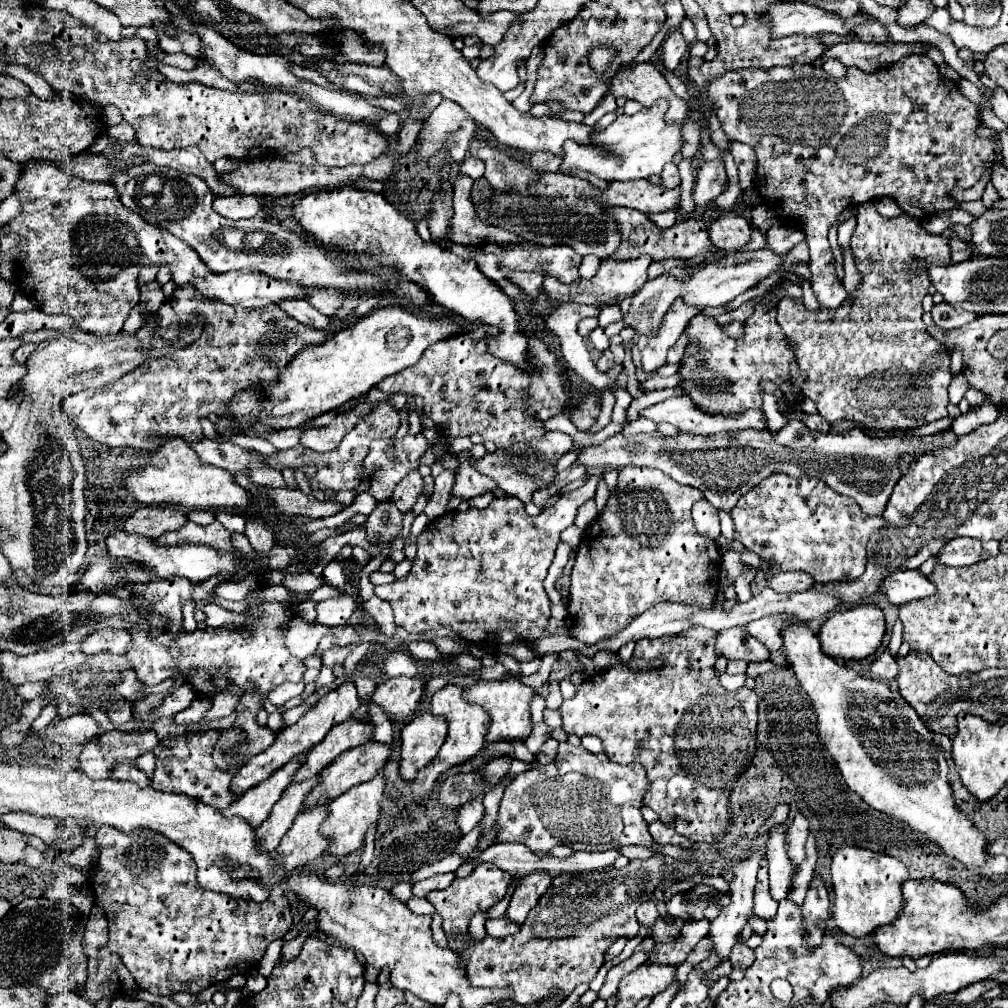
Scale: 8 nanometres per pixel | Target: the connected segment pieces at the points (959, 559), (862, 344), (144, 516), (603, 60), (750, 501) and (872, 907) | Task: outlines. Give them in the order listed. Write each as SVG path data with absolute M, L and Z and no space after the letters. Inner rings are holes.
M952 538L946 542L938 554L936 560L938 564L946 566L970 566L980 560L992 558L998 554L998 540L968 540L968 538Z
M872 201L860 204L857 211L858 226L850 244L856 258L856 268L862 274L862 282L848 292L846 300L838 308L832 310L820 308L810 312L802 304L802 298L782 298L778 302L778 324L782 332L796 342L796 362L800 366L800 374L806 378L802 384L802 394L816 404L818 414L826 422L834 424L838 420L854 420L878 432L918 428L948 416L946 388L950 384L950 350L928 334L928 328L922 322L922 298L928 294L928 286L932 284L928 278L928 266L952 264L950 238L928 234L922 224L908 214L884 218L876 212ZM914 260L922 260L924 264L912 270L910 262ZM924 364L930 370L928 374L910 376L910 372L922 372Z
M162 504L162 506L140 506L124 524L130 534L142 534L148 538L158 538L164 532L180 530L188 522L186 512Z
M596 48L592 50L592 56L588 56L588 60L598 72L604 72L604 68L608 68L608 60L612 60L612 52L608 52L606 48Z
M774 472L758 486L754 486L748 494L744 494L730 516L734 520L736 534L740 534L740 540L744 540L744 546L748 550L756 552L760 558L776 558L770 570L772 576L788 570L804 570L820 584L854 580L862 576L866 566L866 542L870 534L880 530L880 524L884 524L880 516L866 516L854 500L832 492L832 488L828 488L828 484L824 484L822 480L792 478L784 472Z
M844 846L832 856L832 888L834 888L834 922L854 938L864 938L880 926L892 924L902 908L902 884L908 880L906 866L882 852Z

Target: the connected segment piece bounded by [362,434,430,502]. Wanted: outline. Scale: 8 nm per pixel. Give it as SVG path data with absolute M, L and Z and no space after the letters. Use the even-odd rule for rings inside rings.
M408 434L404 436L402 440L398 438L390 438L390 440L374 440L370 444L370 450L362 462L362 468L364 468L364 482L370 482L370 496L374 496L376 500L388 500L392 496L392 490L394 486L410 472L410 470L416 470L420 466L420 460L422 456L426 454L426 450L430 448L430 442L426 440L424 434Z

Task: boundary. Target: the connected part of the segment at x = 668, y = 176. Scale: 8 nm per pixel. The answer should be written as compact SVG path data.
M672 162L664 166L662 174L660 174L660 180L662 180L662 188L676 188L680 186L680 174L678 174L678 168Z

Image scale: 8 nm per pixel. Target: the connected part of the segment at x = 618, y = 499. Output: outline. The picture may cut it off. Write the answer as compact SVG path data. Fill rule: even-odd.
M626 466L620 470L618 486L610 494L608 506L604 508L602 516L588 526L577 549L566 616L566 626L572 638L594 646L604 638L612 638L636 616L664 600L712 608L720 584L722 556L716 542L698 534L694 528L690 508L702 498L704 494L700 490L678 484L660 470L636 466Z

